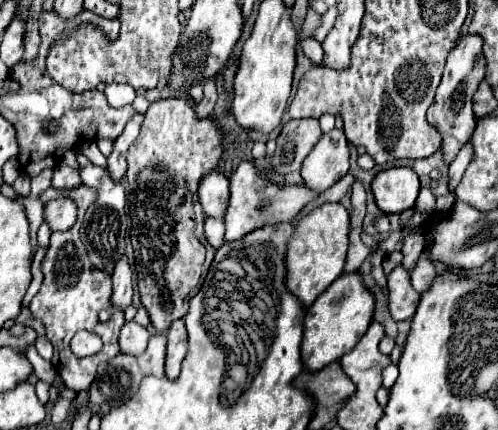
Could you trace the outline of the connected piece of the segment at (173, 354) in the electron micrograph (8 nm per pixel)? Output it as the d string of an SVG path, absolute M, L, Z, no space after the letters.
M174 321L166 333L168 339L168 347L166 347L166 377L170 381L176 381L176 377L180 375L182 369L182 361L188 353L188 335L186 335L186 327L184 321Z

